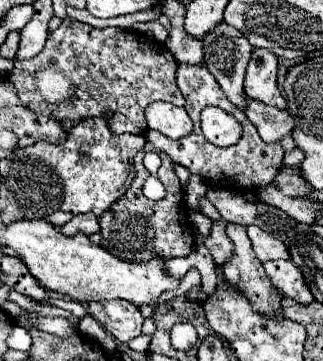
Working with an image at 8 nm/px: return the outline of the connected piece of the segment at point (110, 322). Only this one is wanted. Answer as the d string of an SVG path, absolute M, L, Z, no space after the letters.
M124 299L116 301L88 301L88 313L100 321L100 325L118 341L128 343L130 339L142 335L144 317L140 309Z

